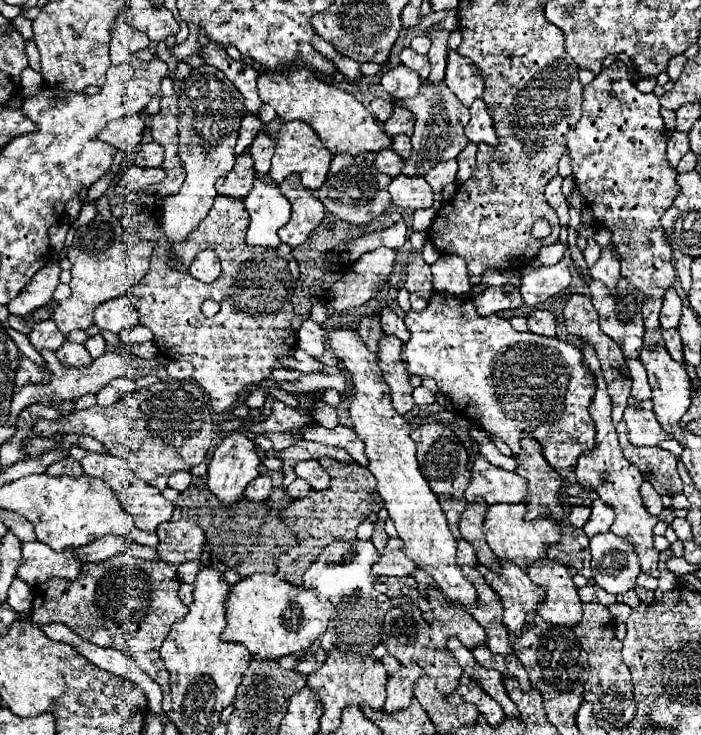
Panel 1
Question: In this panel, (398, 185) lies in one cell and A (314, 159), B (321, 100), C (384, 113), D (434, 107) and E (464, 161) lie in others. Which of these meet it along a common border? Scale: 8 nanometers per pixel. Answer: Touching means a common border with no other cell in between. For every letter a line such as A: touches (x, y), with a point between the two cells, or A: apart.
A: apart
B: apart
C: apart
D: touches (411, 176)
E: apart

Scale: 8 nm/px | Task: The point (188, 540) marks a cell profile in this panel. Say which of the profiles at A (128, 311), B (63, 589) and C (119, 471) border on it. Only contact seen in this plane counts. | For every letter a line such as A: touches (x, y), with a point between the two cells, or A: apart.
A: apart
B: touches (168, 562)
C: touches (163, 523)

